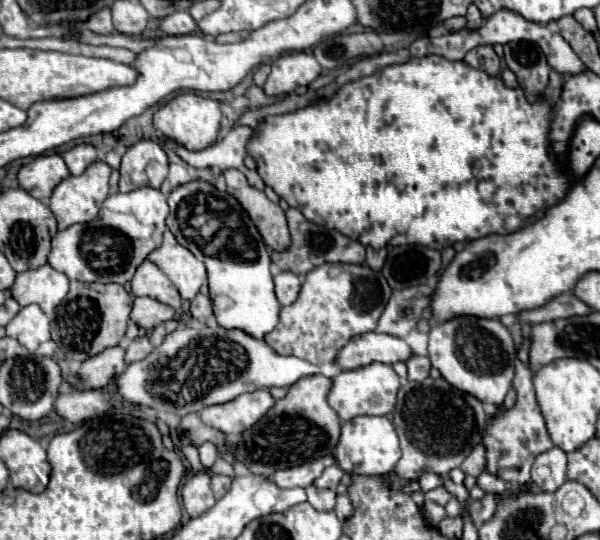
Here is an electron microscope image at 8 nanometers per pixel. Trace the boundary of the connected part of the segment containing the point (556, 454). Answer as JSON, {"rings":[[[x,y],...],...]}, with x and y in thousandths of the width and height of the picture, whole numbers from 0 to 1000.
{"rings":[[[918,830],[895,844],[885,870],[885,893],[905,911],[925,911],[942,893],[945,841],[935,830]]]}

